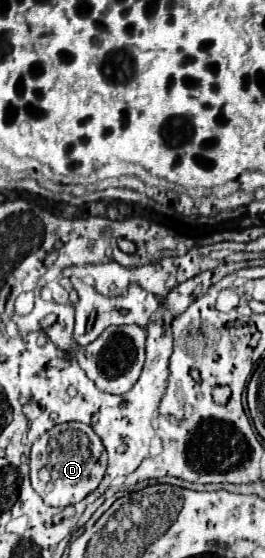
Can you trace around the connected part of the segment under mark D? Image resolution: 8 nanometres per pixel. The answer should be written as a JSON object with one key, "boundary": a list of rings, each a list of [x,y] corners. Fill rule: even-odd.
{"boundary":[[[64,422],[44,432],[30,450],[30,480],[32,488],[48,506],[70,506],[94,492],[106,474],[108,454],[100,436],[90,424]],[[40,470],[48,470],[48,482],[40,478]]]}

